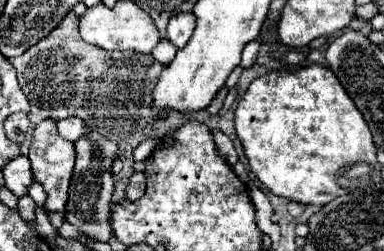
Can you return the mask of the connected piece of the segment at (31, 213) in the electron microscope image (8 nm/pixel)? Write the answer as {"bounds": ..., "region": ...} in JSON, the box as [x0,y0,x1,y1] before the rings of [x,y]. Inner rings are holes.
{"bounds":[17,196,37,232],"region":[[[23,196],[23,198],[19,198],[19,204],[17,204],[17,212],[21,214],[21,218],[25,220],[25,222],[29,222],[31,224],[31,228],[37,232],[37,226],[35,226],[35,202],[33,202],[33,198],[31,196]]]}

